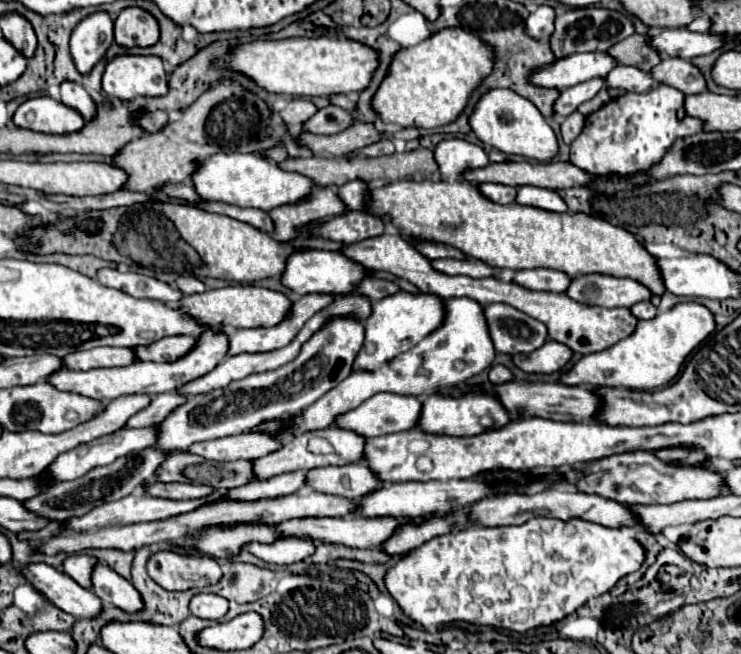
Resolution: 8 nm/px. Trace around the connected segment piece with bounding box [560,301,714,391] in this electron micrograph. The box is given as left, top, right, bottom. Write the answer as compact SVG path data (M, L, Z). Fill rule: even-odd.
M694 301L678 303L666 313L658 313L650 321L638 321L632 335L618 341L616 345L600 351L584 355L568 373L562 375L562 383L566 385L594 385L594 387L628 387L628 389L656 389L672 381L686 355L702 343L714 331L714 317L708 313L704 305Z

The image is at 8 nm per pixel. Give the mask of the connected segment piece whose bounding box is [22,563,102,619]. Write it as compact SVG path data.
M32 563L24 567L22 573L32 583L32 587L52 601L52 605L74 615L76 619L94 619L100 615L102 601L96 597L96 593L80 587L66 573L60 573L58 569L44 563Z

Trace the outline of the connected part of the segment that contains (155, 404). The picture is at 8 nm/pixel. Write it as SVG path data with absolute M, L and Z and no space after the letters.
M172 391L172 393L160 393L156 397L150 397L150 405L144 407L142 411L138 411L136 415L132 415L126 421L126 429L142 429L142 427L150 427L150 425L158 425L172 409L176 409L176 405L182 405L186 399Z

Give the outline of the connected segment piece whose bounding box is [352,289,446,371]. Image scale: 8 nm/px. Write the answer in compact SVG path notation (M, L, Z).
M404 289L396 291L394 295L388 295L384 299L378 299L372 303L372 313L364 321L366 337L362 343L362 349L358 351L352 371L378 371L380 365L392 361L398 355L408 353L412 347L416 347L426 335L430 335L434 329L438 329L444 323L446 309L444 299L440 295L432 293L408 293Z

